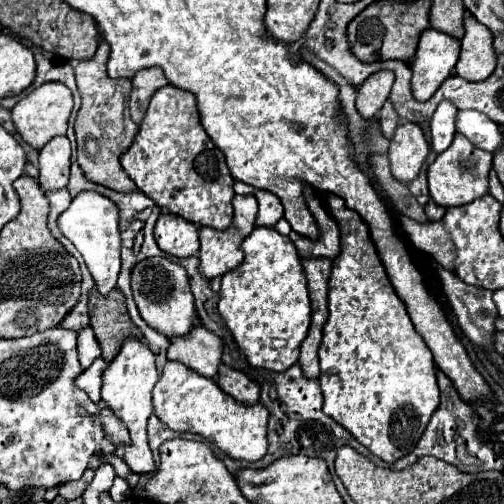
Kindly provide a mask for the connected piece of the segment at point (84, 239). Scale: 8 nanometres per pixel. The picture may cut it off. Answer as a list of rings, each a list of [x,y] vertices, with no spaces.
[[[81,192],[73,198],[71,206],[59,216],[59,228],[69,238],[75,248],[81,252],[89,272],[93,274],[93,280],[97,284],[97,290],[107,296],[117,286],[117,276],[121,270],[121,238],[119,238],[119,210],[117,206],[97,194],[97,192]]]

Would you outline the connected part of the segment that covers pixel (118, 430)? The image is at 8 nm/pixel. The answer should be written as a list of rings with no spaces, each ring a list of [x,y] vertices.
[[[103,408],[99,412],[99,418],[101,418],[101,424],[103,424],[103,430],[105,434],[119,446],[121,442],[129,444],[129,432],[127,428],[121,424],[121,420],[117,420],[117,416],[109,410],[109,408]]]

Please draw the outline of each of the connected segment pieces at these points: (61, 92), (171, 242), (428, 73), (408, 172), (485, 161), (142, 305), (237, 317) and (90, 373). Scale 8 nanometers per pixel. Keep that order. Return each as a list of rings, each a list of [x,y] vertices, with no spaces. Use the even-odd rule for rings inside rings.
[[[47,82],[47,84],[39,86],[37,90],[33,90],[29,96],[25,96],[23,100],[19,100],[15,104],[15,108],[11,110],[11,118],[13,118],[15,130],[19,132],[19,136],[31,148],[41,150],[51,138],[65,134],[71,110],[73,110],[73,96],[69,92],[69,88],[61,82]]]
[[[161,214],[153,228],[157,246],[171,256],[187,258],[199,252],[199,236],[197,226],[175,216],[175,214]]]
[[[425,30],[421,34],[421,40],[419,40],[419,48],[411,60],[411,70],[413,70],[413,80],[411,80],[411,88],[413,88],[413,96],[415,100],[419,102],[425,102],[429,100],[437,88],[443,84],[443,80],[447,80],[451,74],[453,74],[453,66],[457,64],[457,58],[459,58],[459,50],[461,50],[461,42],[445,32],[439,32],[439,30]]]
[[[413,122],[399,124],[389,146],[389,162],[393,176],[401,182],[415,180],[421,166],[425,164],[427,154],[429,144],[423,130]]]
[[[457,134],[453,144],[441,152],[433,164],[429,164],[429,194],[439,206],[465,206],[489,192],[489,170],[493,166],[493,154],[475,148],[463,134]]]
[[[163,256],[141,260],[131,272],[131,286],[141,318],[157,332],[165,336],[185,336],[195,326],[197,312],[193,304],[193,294],[189,288],[187,272],[179,264]]]
[[[255,228],[245,240],[243,240],[243,252],[245,260],[239,268],[227,272],[223,276],[221,284],[221,300],[219,300],[219,312],[235,336],[239,348],[245,352],[247,360],[255,368],[265,368],[271,372],[283,372],[291,368],[299,358],[299,346],[307,336],[309,324],[311,324],[311,300],[307,290],[307,278],[303,272],[301,258],[289,240],[289,236],[281,236],[275,228]],[[281,338],[281,346],[273,348],[273,340]]]
[[[97,358],[97,360],[91,364],[91,368],[87,368],[87,370],[75,380],[75,385],[83,388],[93,402],[99,402],[99,400],[101,400],[101,372],[103,372],[105,366],[107,366],[107,362],[105,362],[103,358]]]

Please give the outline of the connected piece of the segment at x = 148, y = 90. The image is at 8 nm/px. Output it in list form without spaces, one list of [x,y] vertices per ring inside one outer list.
[[[147,68],[147,70],[137,72],[137,76],[133,78],[133,88],[131,88],[131,98],[129,98],[129,112],[135,124],[141,124],[151,96],[167,84],[169,80],[161,72],[161,68]]]

